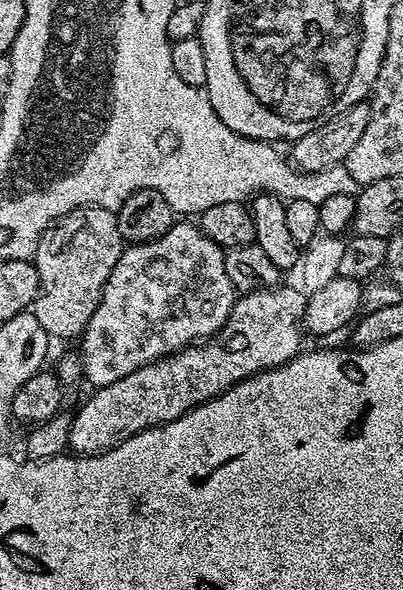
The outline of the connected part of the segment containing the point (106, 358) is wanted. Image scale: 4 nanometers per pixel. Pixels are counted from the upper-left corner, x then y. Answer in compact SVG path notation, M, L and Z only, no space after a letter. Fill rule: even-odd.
M176 222L157 240L128 244L118 258L118 266L110 270L102 298L78 340L83 379L88 379L93 389L110 386L110 382L118 382L150 362L215 336L238 299L238 289L230 282L230 274L226 274L224 253L225 249L219 248L196 222Z

